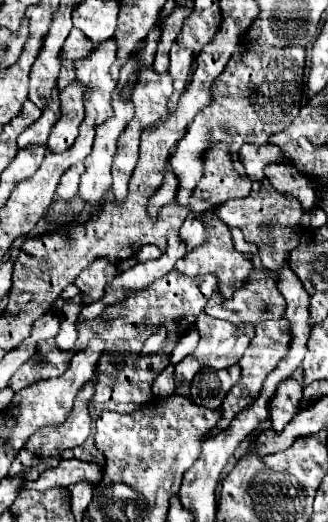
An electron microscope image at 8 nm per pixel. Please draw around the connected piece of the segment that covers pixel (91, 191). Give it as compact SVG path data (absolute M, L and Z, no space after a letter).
M135 53L129 57L129 61L121 67L121 75L117 81L117 89L115 89L115 97L113 97L113 115L103 121L103 125L99 125L97 135L95 135L95 143L93 143L93 151L91 155L85 159L85 173L81 175L81 185L79 185L79 195L93 203L95 207L99 205L99 201L103 201L109 195L111 189L111 163L115 157L115 149L117 149L117 137L119 133L125 129L127 121L133 117L133 105L131 105L131 97L127 101L123 101L123 97L119 97L119 93L123 93L123 85L127 85L127 81L131 81L131 73L135 73Z

